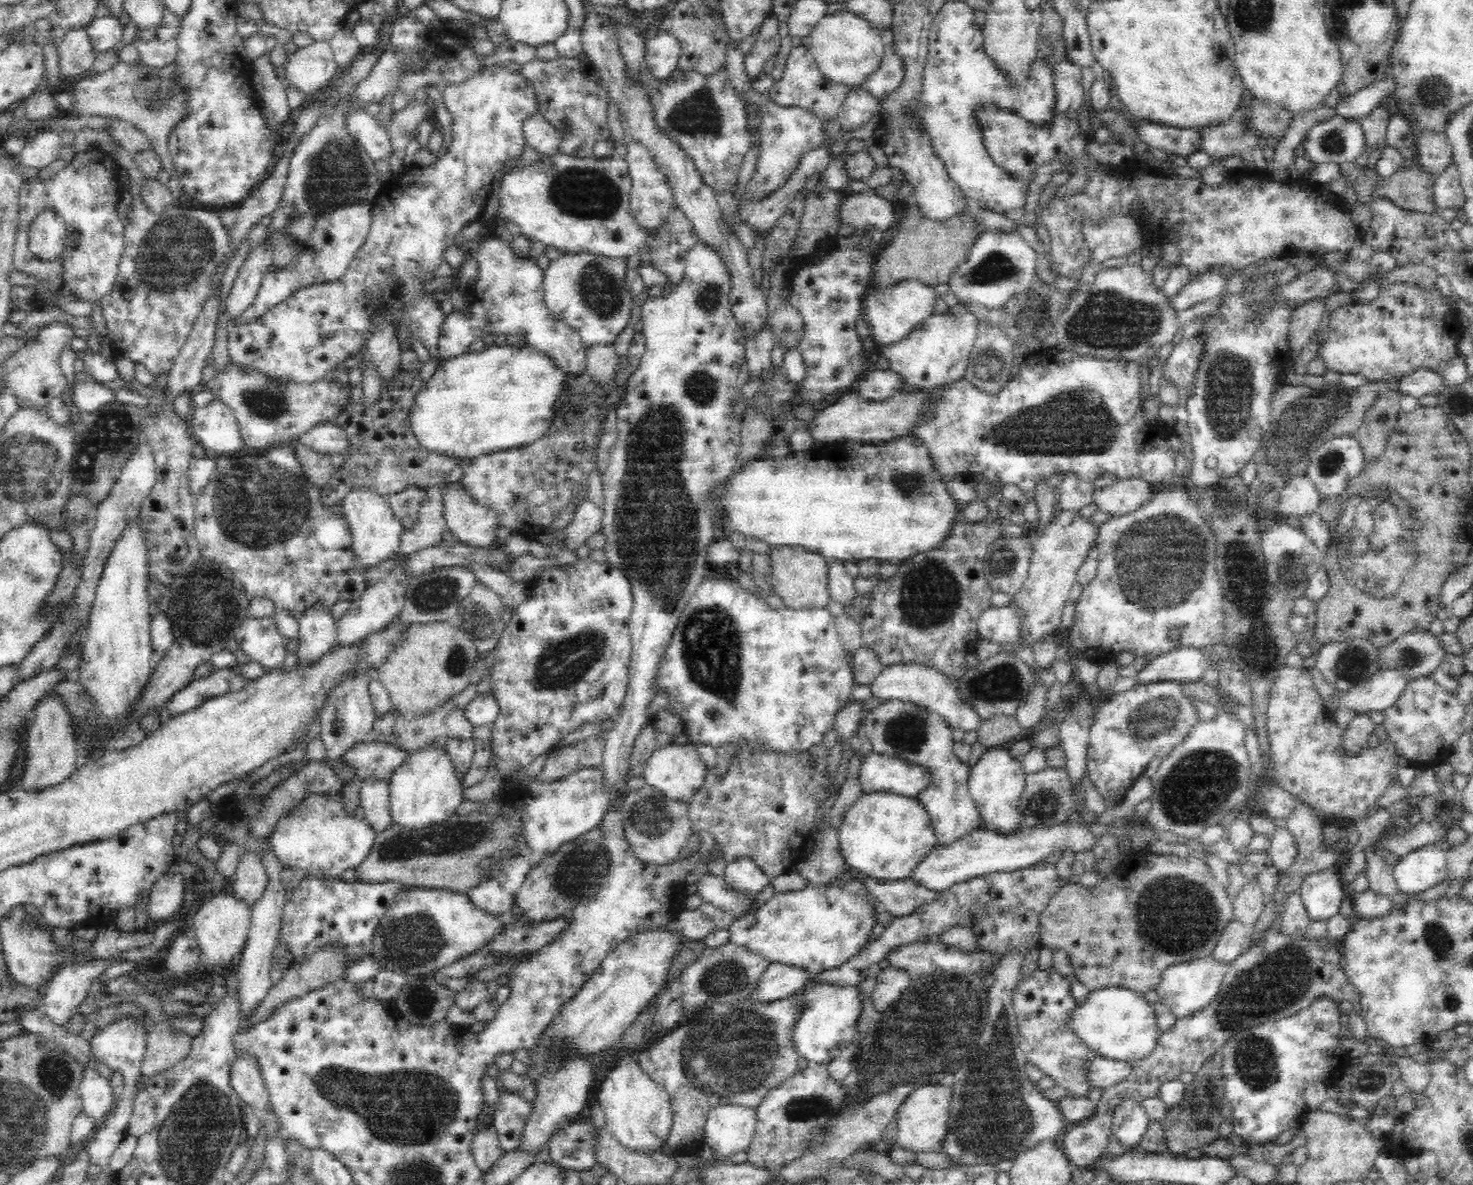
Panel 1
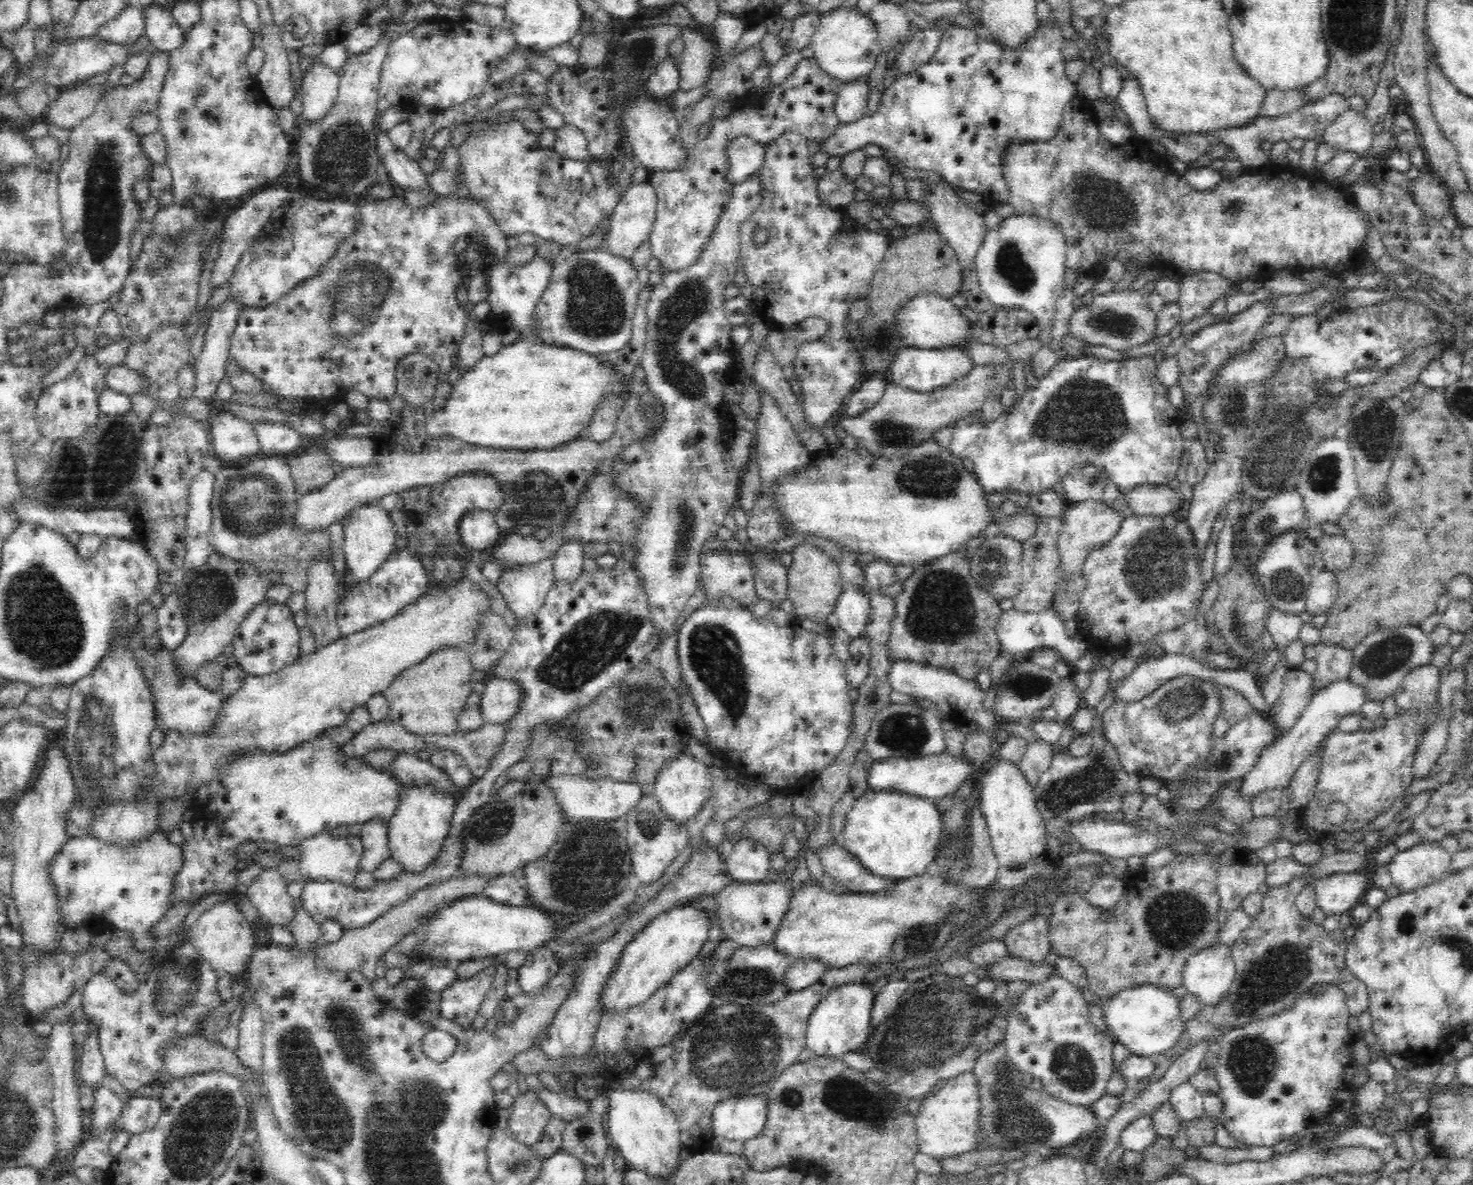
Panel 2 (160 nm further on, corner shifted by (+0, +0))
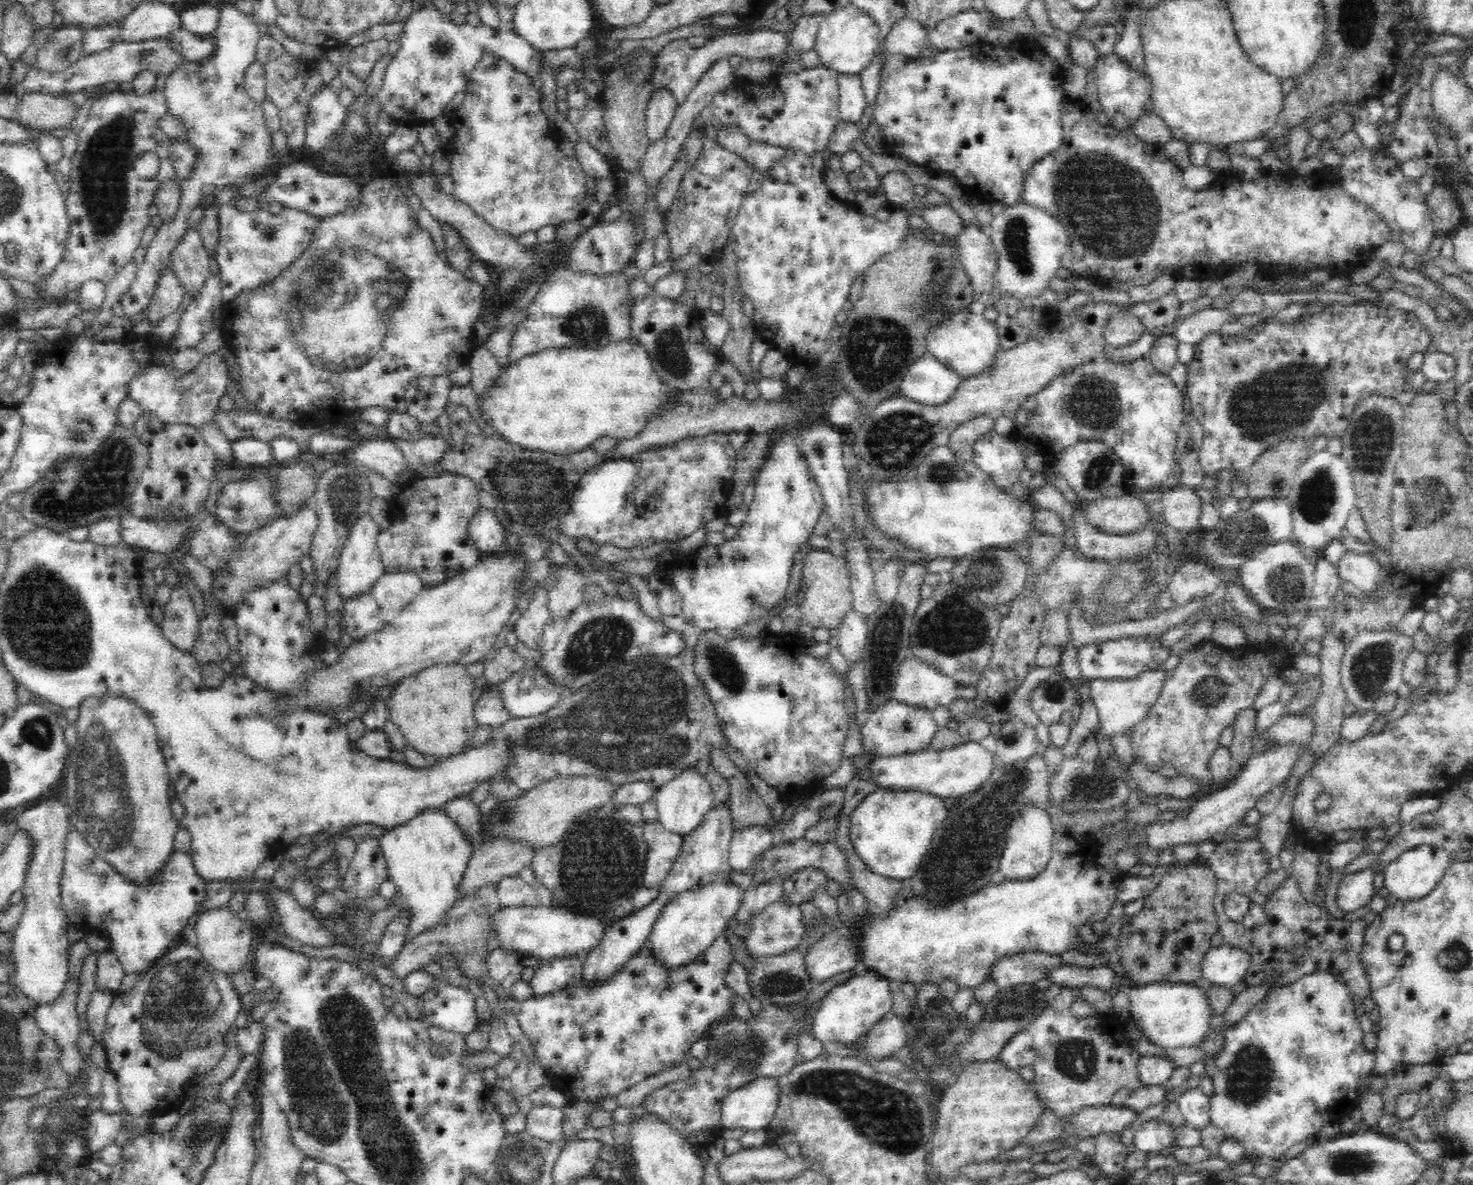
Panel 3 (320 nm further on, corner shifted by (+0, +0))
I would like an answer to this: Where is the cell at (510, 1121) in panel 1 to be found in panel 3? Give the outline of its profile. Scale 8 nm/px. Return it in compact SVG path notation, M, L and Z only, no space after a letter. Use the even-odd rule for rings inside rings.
M543 1103L541 1106L530 1106L526 1112L524 1130L532 1136L546 1142L560 1140L561 1108Z

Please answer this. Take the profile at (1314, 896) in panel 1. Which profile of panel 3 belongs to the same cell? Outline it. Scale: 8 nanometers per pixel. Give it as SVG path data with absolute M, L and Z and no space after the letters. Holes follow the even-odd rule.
M1368 867L1343 874L1336 890L1336 908L1344 912L1356 911L1369 903L1376 894L1373 878L1375 871L1374 868Z

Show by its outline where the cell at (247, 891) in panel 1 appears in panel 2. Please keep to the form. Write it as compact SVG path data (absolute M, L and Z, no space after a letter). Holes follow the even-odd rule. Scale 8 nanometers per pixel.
M264 868L252 884L238 889L270 923L285 925L293 916L286 882L275 869Z

